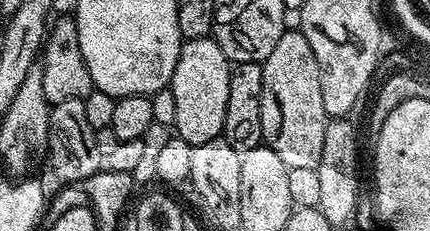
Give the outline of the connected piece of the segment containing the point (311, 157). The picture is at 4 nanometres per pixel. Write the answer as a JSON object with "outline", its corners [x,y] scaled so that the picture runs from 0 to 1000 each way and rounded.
{"outline":[[[667,134],[651,152],[633,238],[607,268],[614,325],[614,394],[605,429],[605,532],[609,602],[674,732],[726,723],[744,706],[744,654],[753,654],[753,550],[763,519],[753,481],[753,411],[744,411],[744,290],[726,199],[700,134]]]}

